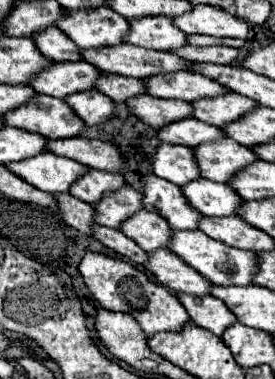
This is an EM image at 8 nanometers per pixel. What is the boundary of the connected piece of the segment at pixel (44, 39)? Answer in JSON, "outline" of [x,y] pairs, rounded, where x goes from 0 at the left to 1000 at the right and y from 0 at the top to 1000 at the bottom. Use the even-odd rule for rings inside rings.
{"outline":[[[200,69],[120,90],[120,111],[135,132],[149,132],[149,142],[193,164],[287,158],[287,127],[273,121],[273,111],[236,100],[236,90],[222,90],[222,79],[207,79]]]}

